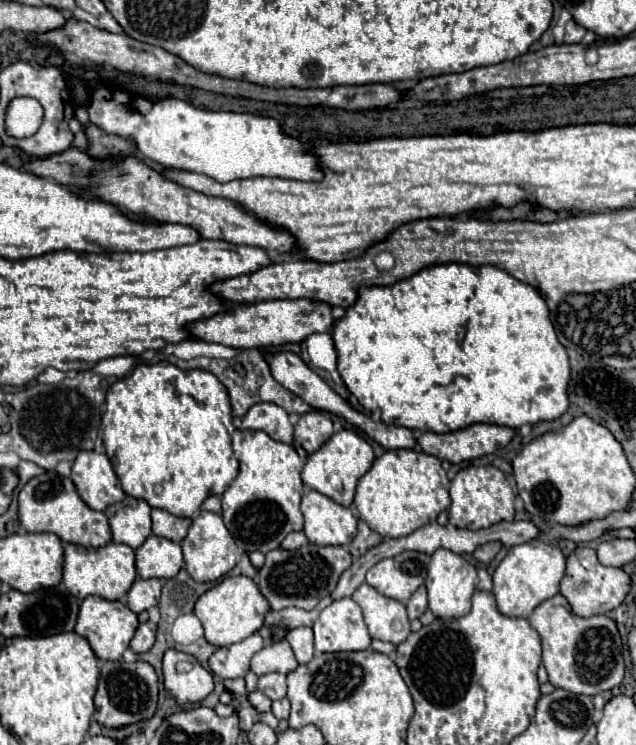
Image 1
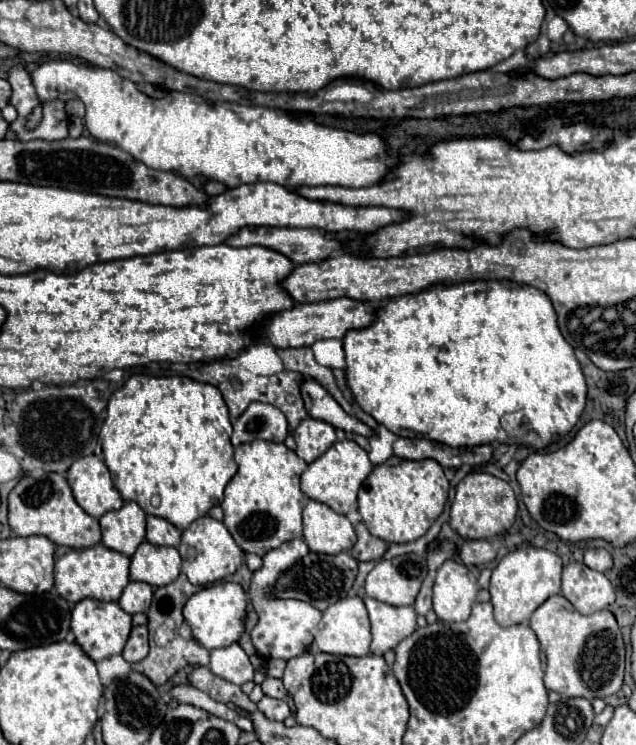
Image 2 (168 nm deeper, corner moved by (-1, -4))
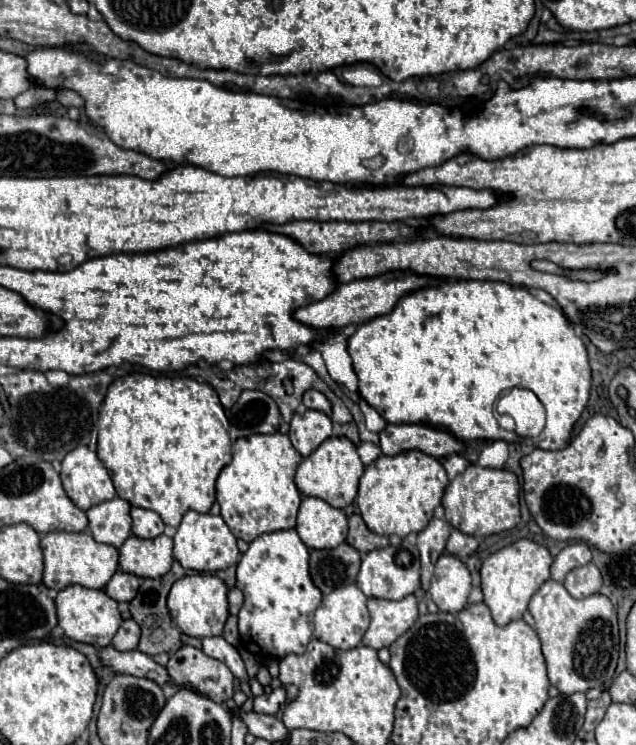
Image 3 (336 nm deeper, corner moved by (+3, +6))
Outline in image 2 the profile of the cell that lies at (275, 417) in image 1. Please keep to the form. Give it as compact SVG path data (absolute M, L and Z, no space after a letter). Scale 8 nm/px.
M251 403L233 425L235 443L247 443L255 437L283 443L287 435L289 427L285 415L269 403Z

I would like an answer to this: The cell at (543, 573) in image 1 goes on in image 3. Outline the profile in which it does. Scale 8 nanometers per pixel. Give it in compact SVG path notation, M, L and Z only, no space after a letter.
M519 539L509 547L503 547L501 551L489 555L483 561L481 565L483 601L489 607L493 621L497 625L507 625L523 617L533 593L551 577L551 571L549 571L551 561L553 557L549 555L549 551L543 545L529 539Z

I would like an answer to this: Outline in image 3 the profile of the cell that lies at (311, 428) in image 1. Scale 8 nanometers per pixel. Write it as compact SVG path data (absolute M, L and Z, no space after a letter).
M305 411L291 419L291 443L303 455L309 457L325 439L333 433L331 419L321 411Z

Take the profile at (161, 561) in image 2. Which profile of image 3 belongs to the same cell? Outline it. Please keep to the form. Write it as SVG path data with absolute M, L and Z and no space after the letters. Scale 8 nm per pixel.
M159 535L155 539L129 537L119 547L119 569L137 577L163 577L173 563L173 539Z

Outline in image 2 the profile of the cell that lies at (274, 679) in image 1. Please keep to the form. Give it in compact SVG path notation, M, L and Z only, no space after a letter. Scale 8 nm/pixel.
M265 677L265 681L261 683L261 687L263 687L263 693L265 693L267 697L273 697L273 699L287 699L287 691L285 691L281 679Z

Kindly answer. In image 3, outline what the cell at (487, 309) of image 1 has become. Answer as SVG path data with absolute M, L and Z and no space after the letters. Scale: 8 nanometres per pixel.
M443 281L435 287L423 287L419 291L413 291L411 295L405 295L397 307L381 317L375 317L371 321L367 321L365 325L357 327L357 331L349 337L349 355L353 359L353 367L355 373L359 377L359 393L361 397L387 421L387 423L419 423L419 425L427 425L427 427L435 427L435 429L443 429L449 435L453 435L459 441L475 441L475 439L501 439L501 427L497 425L497 421L493 419L493 403L499 397L501 391L505 389L513 389L513 387L523 387L523 389L531 389L539 401L545 405L547 411L547 425L543 429L543 433L539 437L533 439L535 447L539 449L565 449L569 445L571 439L571 431L573 425L577 423L577 419L581 417L587 401L589 401L589 393L591 393L591 367L589 367L589 357L587 357L587 349L581 337L575 335L573 325L569 323L569 319L565 317L563 309L557 305L557 301L541 291L541 289L525 289L525 287L513 287L509 283L501 283L501 281Z

